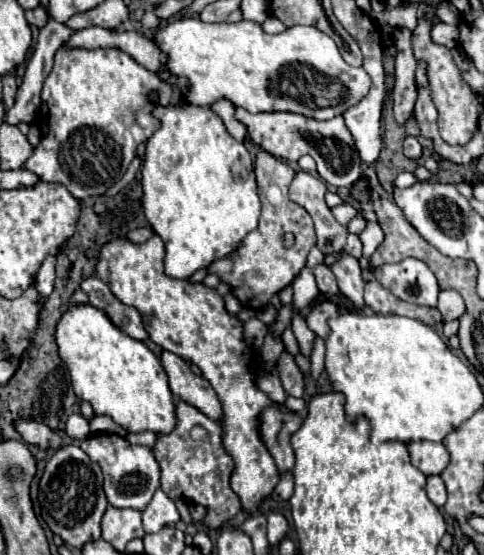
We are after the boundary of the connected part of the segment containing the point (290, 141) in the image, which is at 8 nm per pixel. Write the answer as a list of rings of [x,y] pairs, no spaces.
[[[236,107],[234,117],[246,125],[248,135],[258,147],[280,159],[298,161],[302,155],[312,155],[318,165],[320,177],[334,187],[352,187],[362,175],[362,161],[358,161],[358,149],[354,149],[354,139],[346,129],[342,117],[334,117],[330,121],[316,121],[296,113],[250,113],[242,107]]]

